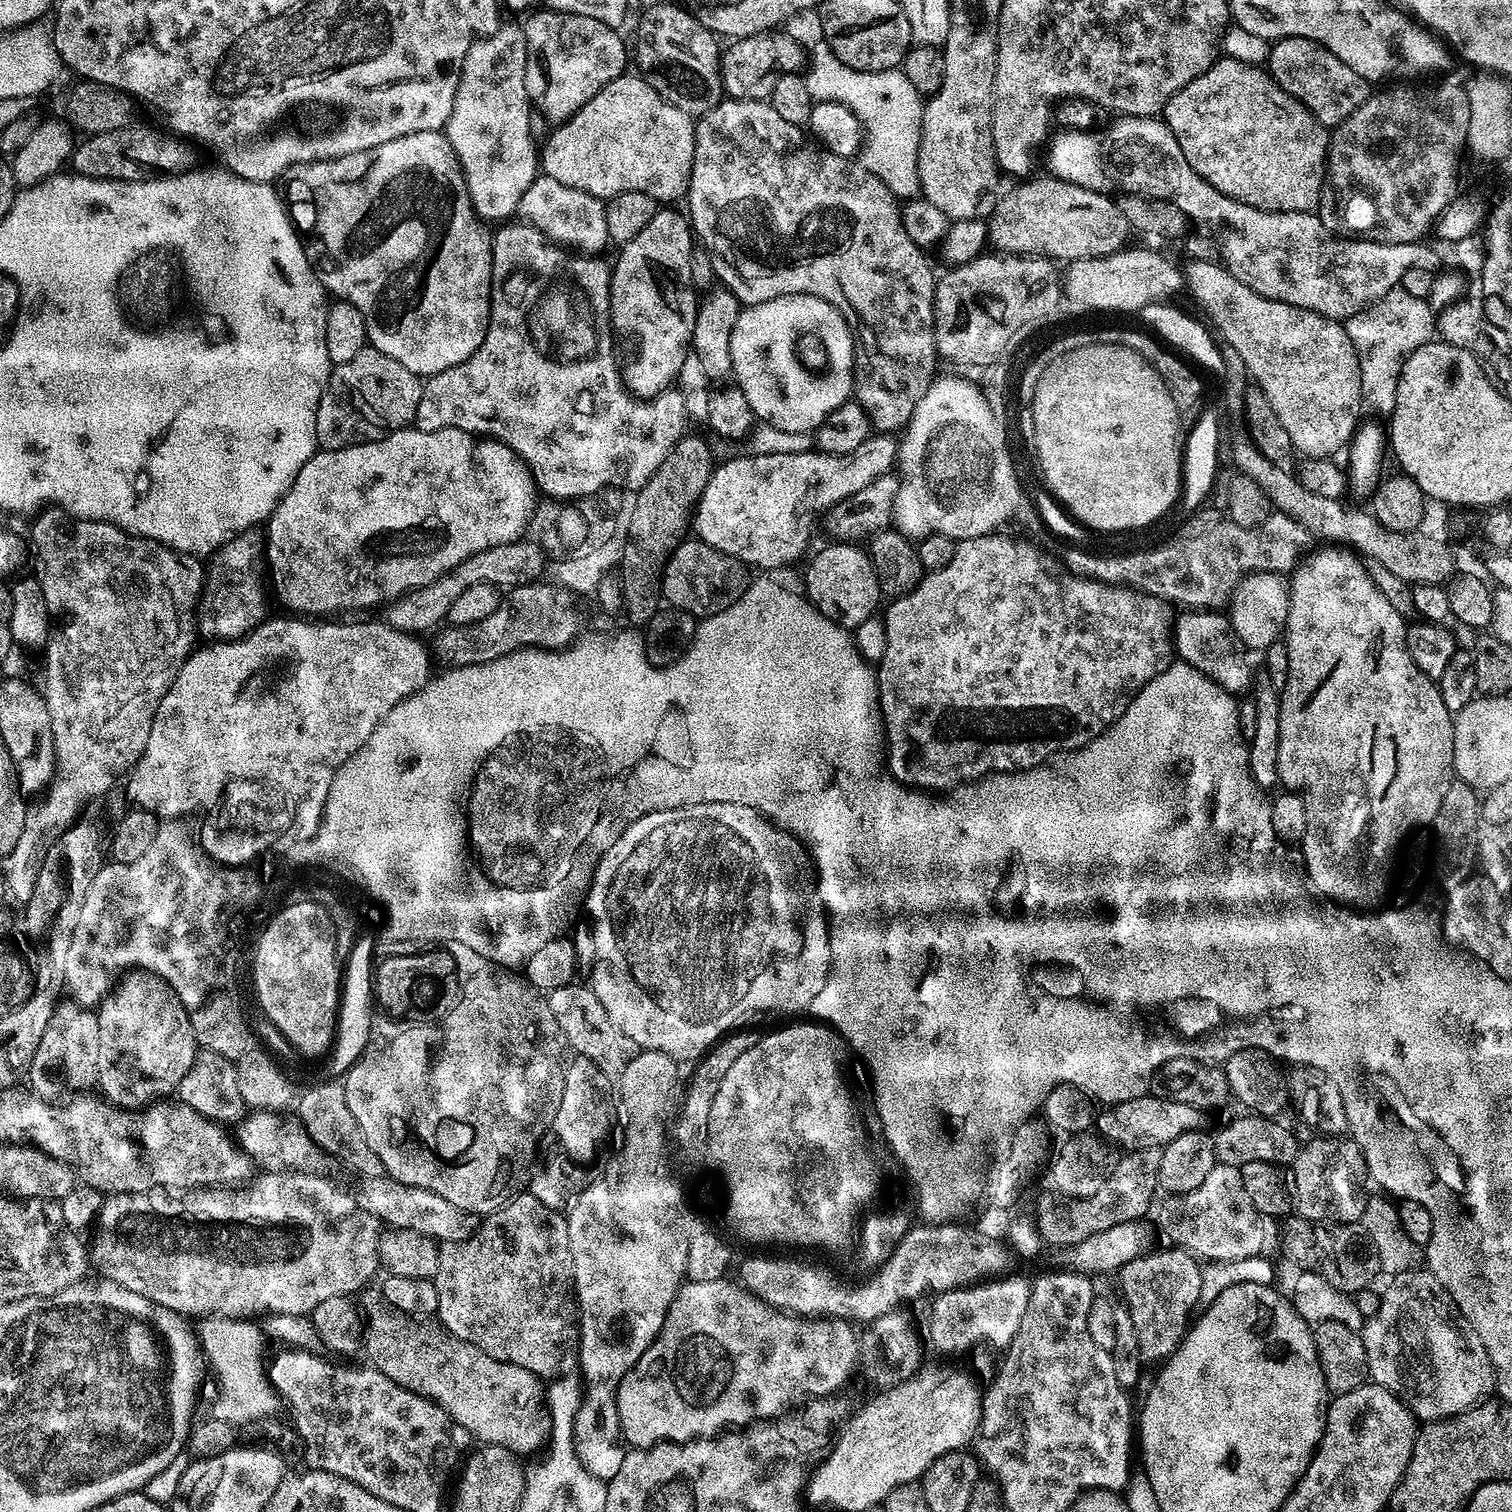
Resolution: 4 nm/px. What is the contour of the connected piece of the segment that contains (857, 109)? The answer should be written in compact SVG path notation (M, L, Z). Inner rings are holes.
M819 42L813 48L810 48L810 55L806 60L806 71L803 73L806 87L810 89L813 101L819 102L836 102L846 107L860 120L861 129L864 133L862 136L862 151L859 153L859 163L864 165L866 170L870 170L870 174L874 174L886 187L892 191L893 196L897 198L916 198L921 195L920 179L918 178L918 150L920 149L920 127L922 126L922 118L924 117L925 101L922 99L920 92L914 90L914 86L910 83L910 78L906 78L906 74L902 70L891 68L890 70L882 70L881 72L863 72L862 70L854 70L850 66L846 66L837 58L830 50L827 42Z

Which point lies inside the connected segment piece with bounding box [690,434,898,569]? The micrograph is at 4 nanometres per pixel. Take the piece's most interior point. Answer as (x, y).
(762, 510)

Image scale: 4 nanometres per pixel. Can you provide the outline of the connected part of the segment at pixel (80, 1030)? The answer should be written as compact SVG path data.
M64 998L56 1005L50 1022L46 1026L42 1040L38 1042L38 1051L34 1054L34 1062L28 1068L26 1080L29 1080L31 1091L37 1096L43 1096L45 1100L52 1102L63 1092L76 1094L81 1090L92 1090L97 1087L98 1078L98 1022L93 1011L85 1010L71 998Z

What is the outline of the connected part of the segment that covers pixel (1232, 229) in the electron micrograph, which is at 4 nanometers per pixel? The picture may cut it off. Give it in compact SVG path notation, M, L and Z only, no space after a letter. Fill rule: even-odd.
M1120 116L1116 121L1101 134L1100 140L1096 137L1097 133L1092 130L1081 130L1078 128L1070 128L1060 130L1060 133L1053 135L1047 141L1048 148L1048 168L1047 171L1051 175L1056 176L1059 180L1066 182L1074 182L1083 188L1103 189L1104 180L1109 180L1116 188L1121 188L1121 193L1129 196L1145 196L1146 198L1154 198L1162 202L1170 202L1174 206L1178 206L1178 210L1182 210L1182 214L1186 214L1189 221L1197 229L1203 230L1207 235L1211 236L1216 242L1219 252L1219 259L1230 274L1234 274L1234 278L1238 278L1238 282L1242 282L1242 286L1250 286L1250 290L1254 290L1254 294L1258 294L1262 298L1270 298L1278 302L1286 302L1290 306L1298 306L1302 310L1310 310L1317 312L1323 316L1328 316L1332 320L1347 322L1352 316L1358 314L1363 308L1382 298L1387 291L1399 285L1402 274L1406 274L1406 270L1410 268L1421 268L1427 272L1435 273L1436 267L1440 264L1440 256L1425 242L1413 242L1410 244L1382 244L1378 240L1369 240L1367 238L1345 238L1343 235L1332 232L1320 221L1319 215L1312 212L1263 212L1254 206L1246 206L1246 202L1238 202L1234 198L1230 198L1226 194L1222 194L1218 190L1214 190L1214 186L1210 186L1210 182L1206 182L1194 170L1194 166L1190 166L1190 162L1186 162L1186 154L1182 154L1182 146L1178 146L1178 142L1174 138L1174 134L1163 119L1153 118L1150 116Z

